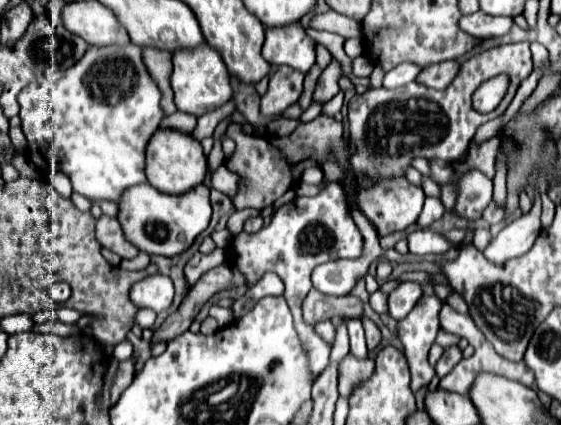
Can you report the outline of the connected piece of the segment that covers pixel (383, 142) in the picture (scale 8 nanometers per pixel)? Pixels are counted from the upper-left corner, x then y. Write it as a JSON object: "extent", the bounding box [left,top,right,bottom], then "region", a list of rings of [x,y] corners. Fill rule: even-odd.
{"extent":[349,43,533,189],"region":[[[529,43],[501,45],[489,51],[477,53],[467,59],[459,75],[445,91],[429,89],[421,83],[407,83],[399,89],[369,89],[363,95],[355,95],[349,101],[349,139],[355,145],[355,153],[351,155],[351,169],[361,185],[361,189],[371,189],[375,181],[405,177],[405,169],[411,167],[411,161],[417,157],[423,159],[441,159],[447,163],[459,161],[477,131],[479,125],[489,119],[499,117],[515,97],[519,83],[533,71]],[[499,73],[507,73],[511,77],[511,85],[499,107],[487,115],[477,113],[471,107],[473,91],[485,81]]]}

